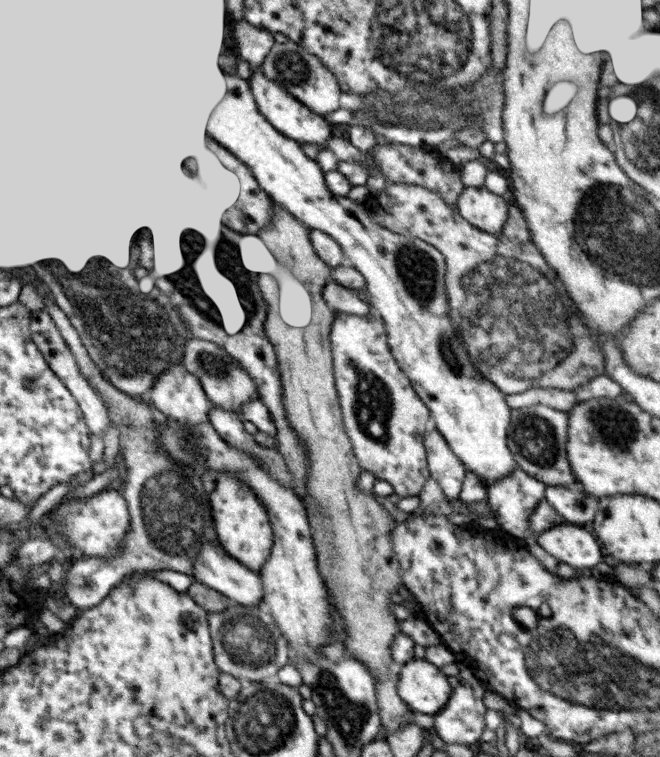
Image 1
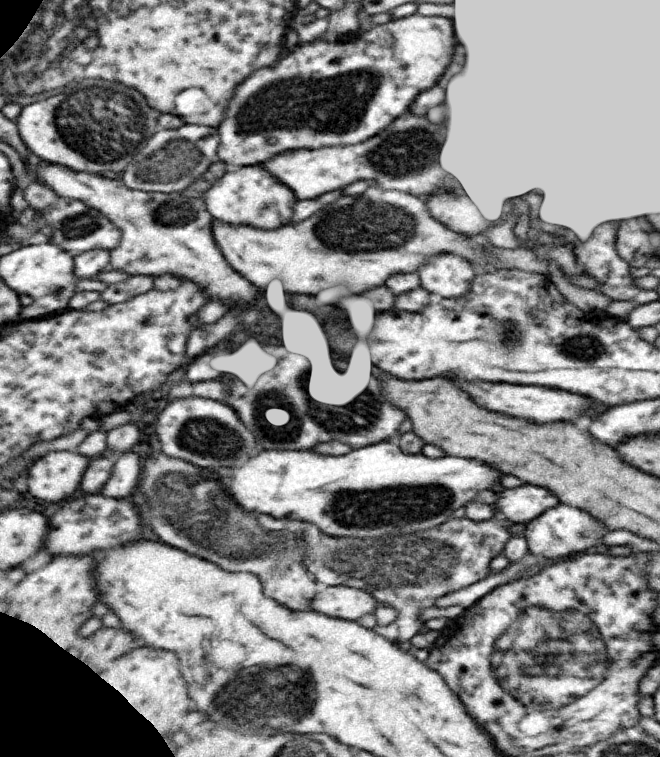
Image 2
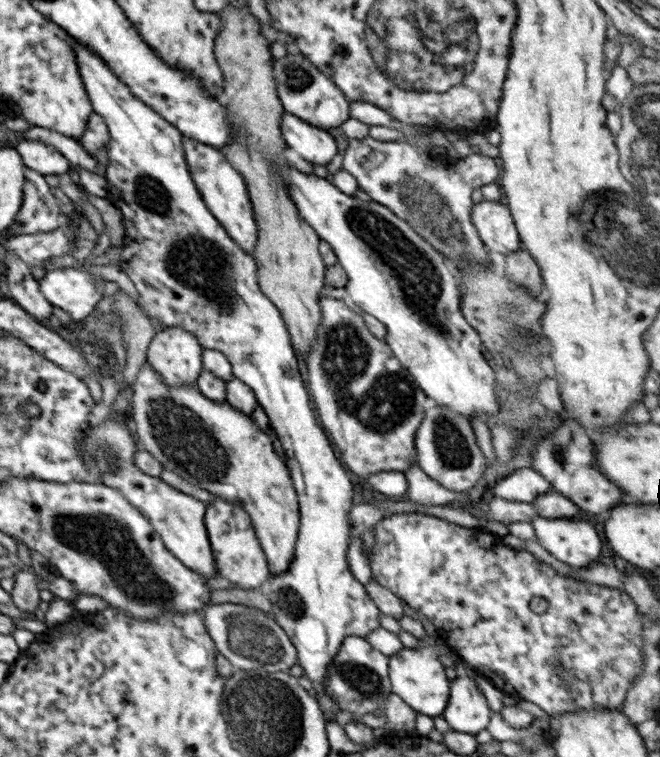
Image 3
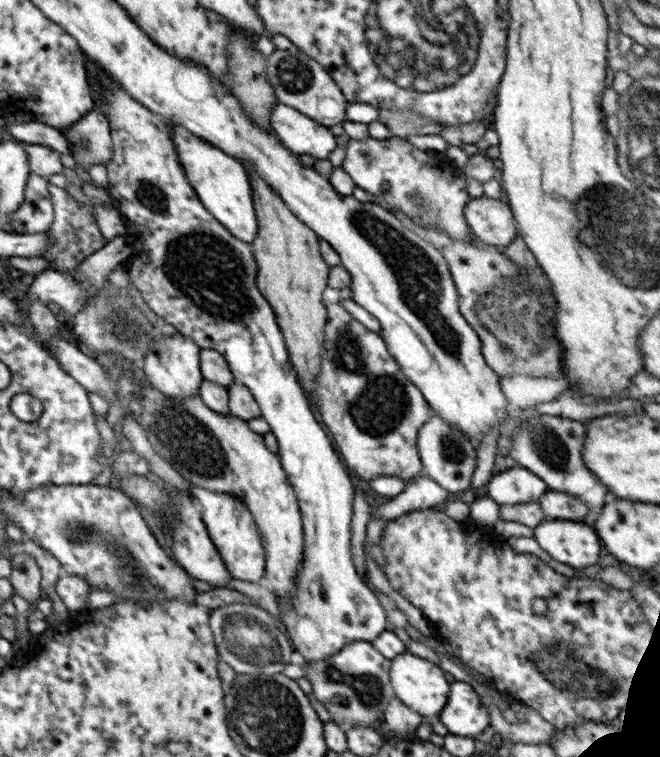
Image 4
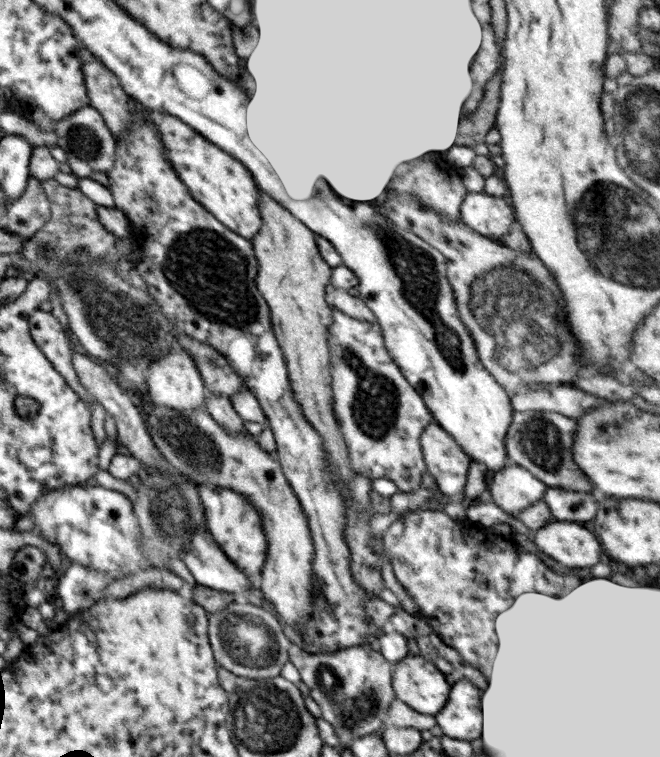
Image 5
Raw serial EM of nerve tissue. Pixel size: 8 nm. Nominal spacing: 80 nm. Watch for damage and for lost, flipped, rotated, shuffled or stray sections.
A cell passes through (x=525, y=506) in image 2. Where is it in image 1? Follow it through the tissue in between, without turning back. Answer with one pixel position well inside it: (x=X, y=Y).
(x=296, y=122)

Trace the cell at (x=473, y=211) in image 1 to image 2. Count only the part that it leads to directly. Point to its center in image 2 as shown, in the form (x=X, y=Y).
(x=340, y=602)

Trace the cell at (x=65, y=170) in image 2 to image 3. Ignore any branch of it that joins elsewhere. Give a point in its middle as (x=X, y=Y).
(x=189, y=273)

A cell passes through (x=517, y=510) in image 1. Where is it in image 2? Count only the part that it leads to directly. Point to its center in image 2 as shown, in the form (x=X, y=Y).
(x=124, y=476)

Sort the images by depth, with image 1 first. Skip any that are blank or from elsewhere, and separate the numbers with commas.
1, 5, 4, 3, 2

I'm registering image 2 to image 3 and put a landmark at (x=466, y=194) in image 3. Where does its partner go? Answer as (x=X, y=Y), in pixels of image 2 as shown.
(x=396, y=598)

